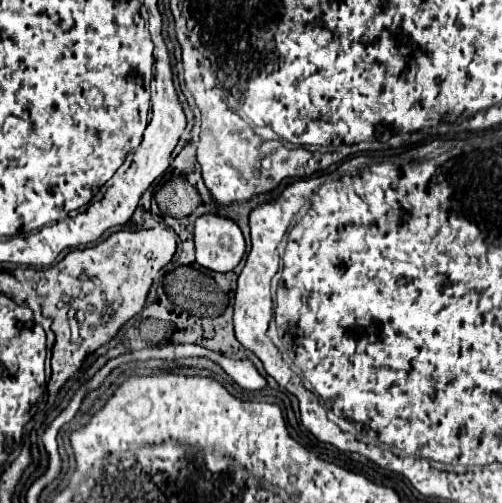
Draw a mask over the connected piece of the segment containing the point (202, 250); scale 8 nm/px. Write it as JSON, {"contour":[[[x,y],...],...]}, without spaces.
{"contour":[[[204,215],[196,221],[194,245],[196,263],[216,273],[232,271],[246,251],[240,227],[232,219],[214,215]]]}

